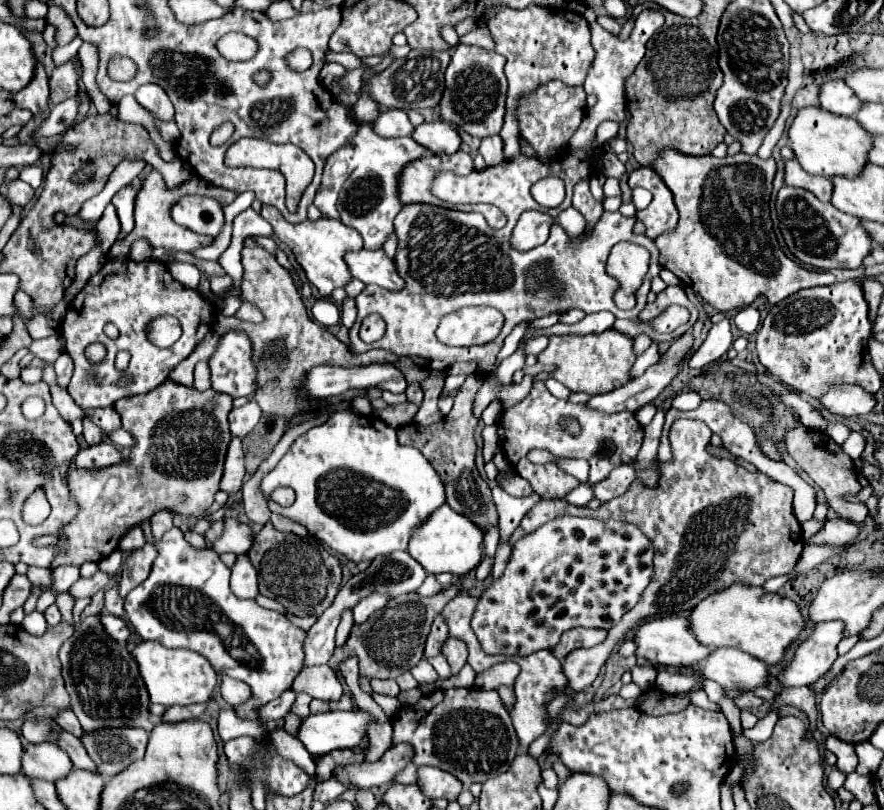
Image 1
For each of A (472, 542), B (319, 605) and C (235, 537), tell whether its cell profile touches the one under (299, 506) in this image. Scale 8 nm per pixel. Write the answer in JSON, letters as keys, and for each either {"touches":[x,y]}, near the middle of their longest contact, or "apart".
{"A":{"touches":[422,524]},"B":{"touches":[326,545]},"C":"apart"}

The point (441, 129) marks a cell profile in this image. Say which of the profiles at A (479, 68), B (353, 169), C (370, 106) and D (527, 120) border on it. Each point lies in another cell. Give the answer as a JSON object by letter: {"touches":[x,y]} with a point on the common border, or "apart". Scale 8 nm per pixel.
{"A":{"touches":[450,122]},"B":{"touches":[422,144]},"C":"apart","D":"apart"}

